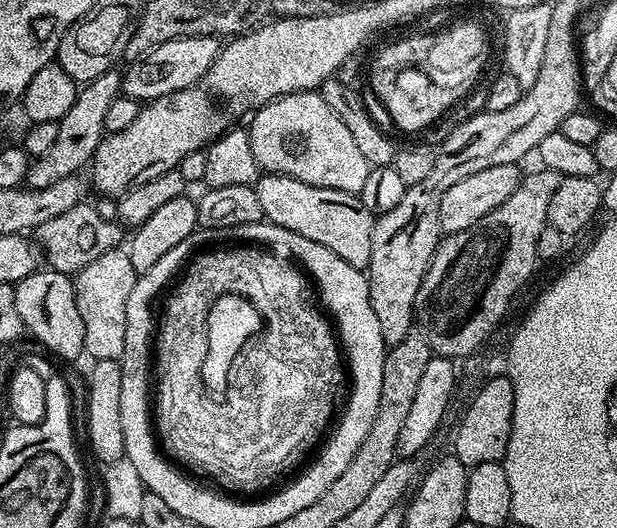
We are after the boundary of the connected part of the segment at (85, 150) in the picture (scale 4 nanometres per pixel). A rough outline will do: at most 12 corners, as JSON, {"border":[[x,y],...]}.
{"border":[[116,68],[77,89],[47,152],[29,161],[27,189],[79,175],[106,137]]}

